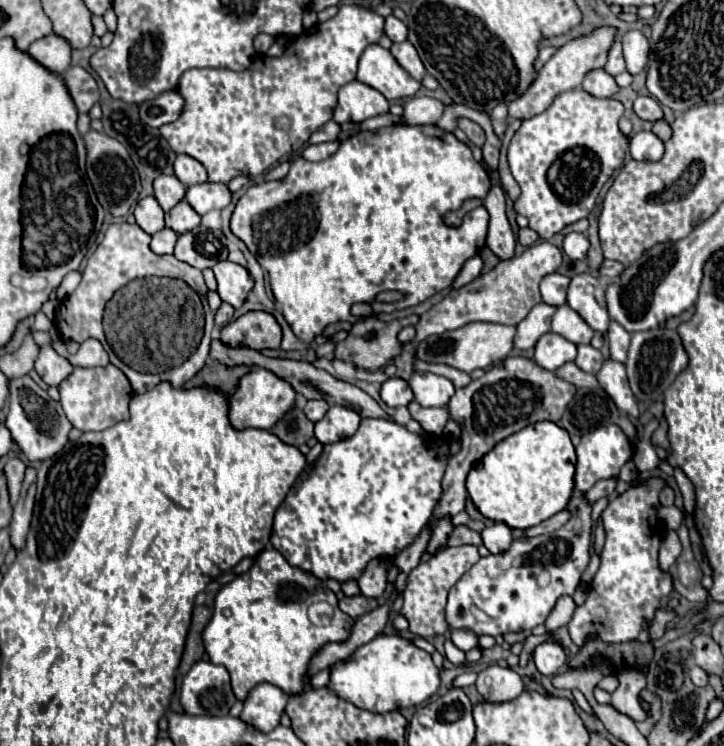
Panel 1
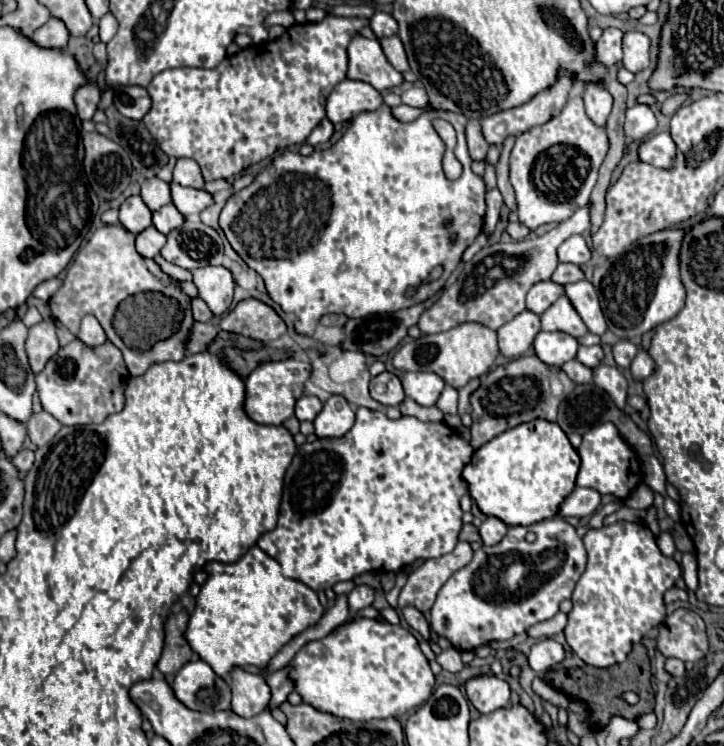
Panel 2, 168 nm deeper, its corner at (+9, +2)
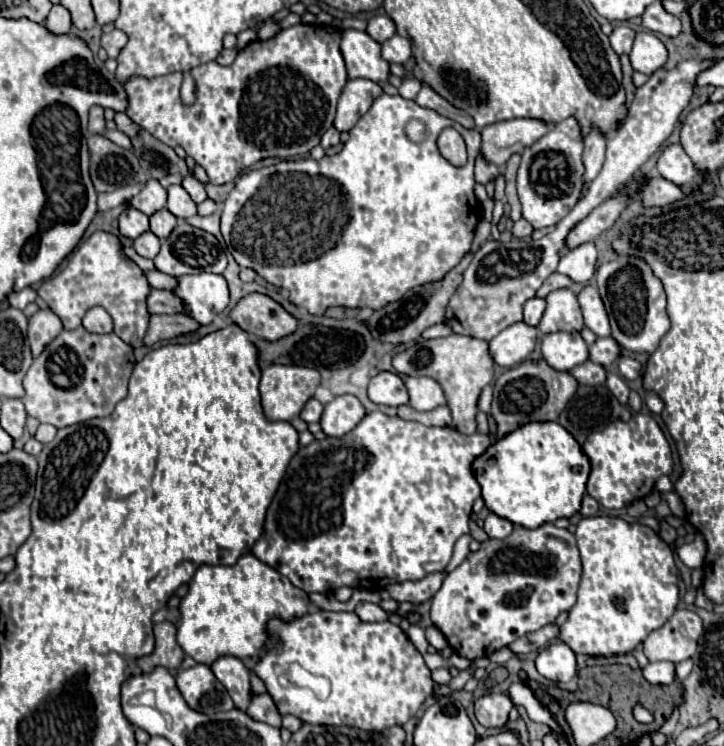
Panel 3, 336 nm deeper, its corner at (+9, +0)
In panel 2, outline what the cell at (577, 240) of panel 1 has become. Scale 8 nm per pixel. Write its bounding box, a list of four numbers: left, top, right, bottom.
[558,236,592,266]

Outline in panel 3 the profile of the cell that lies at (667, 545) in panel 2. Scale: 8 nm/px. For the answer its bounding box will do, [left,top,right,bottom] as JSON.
[674,534,706,568]

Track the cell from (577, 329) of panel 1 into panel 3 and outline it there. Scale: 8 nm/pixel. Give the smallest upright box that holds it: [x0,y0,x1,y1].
[538,288,584,334]

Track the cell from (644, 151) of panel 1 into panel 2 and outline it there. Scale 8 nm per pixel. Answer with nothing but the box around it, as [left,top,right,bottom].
[638,132,676,168]

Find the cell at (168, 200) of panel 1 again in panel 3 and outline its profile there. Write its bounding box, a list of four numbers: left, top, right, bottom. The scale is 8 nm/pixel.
[130,180,166,216]

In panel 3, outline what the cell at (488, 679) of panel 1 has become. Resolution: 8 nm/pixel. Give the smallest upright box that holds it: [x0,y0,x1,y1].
[474,694,512,728]

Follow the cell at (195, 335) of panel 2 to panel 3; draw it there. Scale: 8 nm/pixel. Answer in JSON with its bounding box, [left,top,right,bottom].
[144,314,200,346]

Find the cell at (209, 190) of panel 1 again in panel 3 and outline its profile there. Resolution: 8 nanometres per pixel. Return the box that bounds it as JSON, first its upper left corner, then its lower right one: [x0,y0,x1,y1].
[166,184,196,218]

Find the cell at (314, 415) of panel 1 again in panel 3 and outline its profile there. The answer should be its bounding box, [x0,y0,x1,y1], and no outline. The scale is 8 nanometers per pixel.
[300,398,322,422]

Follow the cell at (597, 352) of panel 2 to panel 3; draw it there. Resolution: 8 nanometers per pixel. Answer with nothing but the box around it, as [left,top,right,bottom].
[590,338,620,366]

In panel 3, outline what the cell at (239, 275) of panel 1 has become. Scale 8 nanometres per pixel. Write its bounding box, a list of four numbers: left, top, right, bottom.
[176,274,228,324]

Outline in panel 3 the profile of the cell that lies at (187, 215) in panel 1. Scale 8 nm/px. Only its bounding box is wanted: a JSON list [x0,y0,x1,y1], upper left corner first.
[150,210,176,240]

